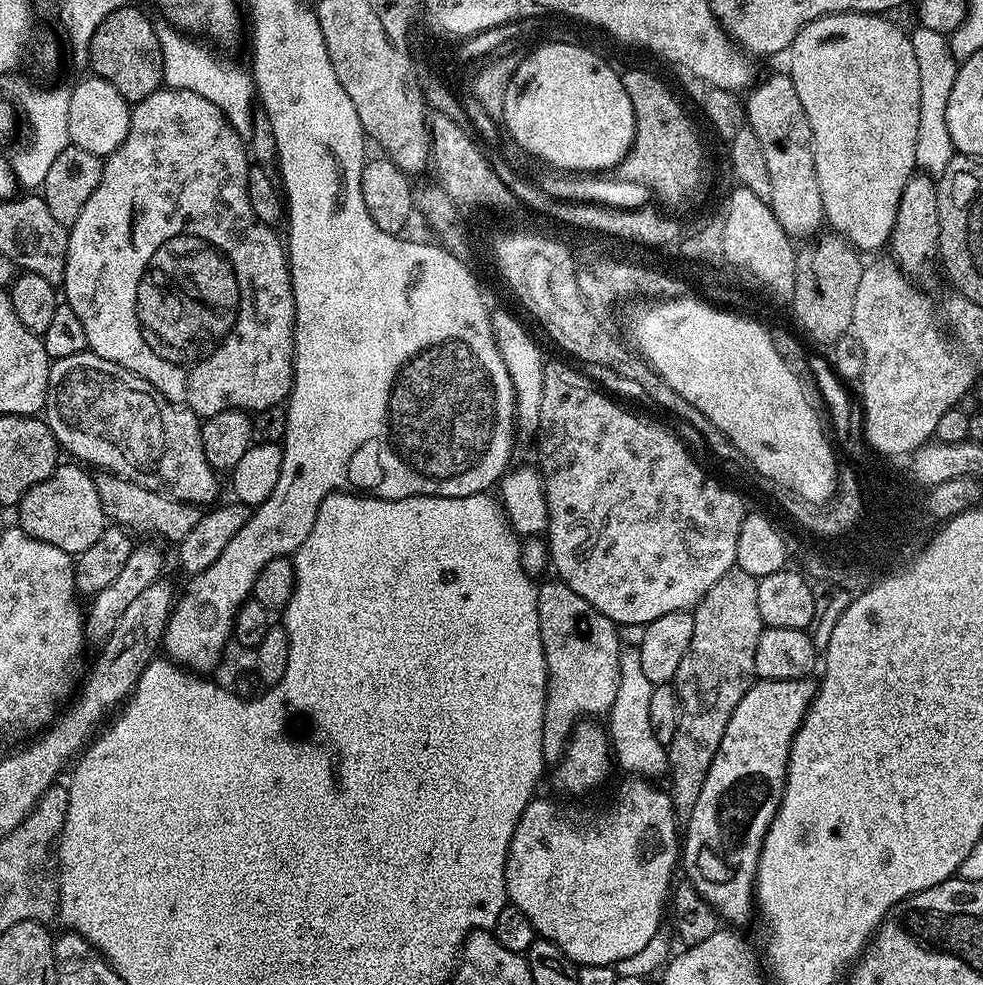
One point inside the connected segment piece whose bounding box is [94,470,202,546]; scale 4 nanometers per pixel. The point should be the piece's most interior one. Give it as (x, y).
(130, 506)

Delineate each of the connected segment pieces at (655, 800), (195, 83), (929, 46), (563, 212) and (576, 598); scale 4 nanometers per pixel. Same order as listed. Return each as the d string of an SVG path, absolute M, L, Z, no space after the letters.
M624 778L620 784L620 789L616 792L616 797L609 802L605 808L575 808L575 803L564 802L568 804L551 804L548 800L533 798L522 812L522 818L518 820L518 826L512 835L510 850L506 858L506 890L508 899L534 926L537 937L542 940L554 942L562 951L567 954L577 966L589 964L590 966L606 966L607 964L615 966L622 962L624 958L630 958L636 954L656 933L661 931L662 924L660 919L666 916L666 905L670 900L670 889L673 887L674 879L672 875L678 872L678 861L682 856L682 828L678 823L676 807L672 805L671 795L660 788L655 788L656 784L651 779L643 778Z
M159 25L156 33L159 45L162 46L163 83L169 88L191 90L208 102L213 102L231 122L232 128L245 140L249 139L256 96L251 75L245 69L243 71L220 58L208 45L198 41L201 39L192 37L173 25Z
M919 26L913 27L910 35L914 46L914 58L918 58L918 83L922 86L922 102L918 106L918 146L916 147L916 167L921 173L933 178L939 176L950 166L953 156L957 155L956 147L950 142L946 130L944 111L954 86L958 62L950 54L950 46L945 33Z
M500 162L495 165L498 178L509 187L514 198L524 208L533 208L568 228L581 228L584 232L601 232L604 236L617 236L620 240L634 240L638 244L672 244L681 239L678 223L649 214L646 208L611 208L610 205L600 205L594 202L555 200L546 195L538 185L515 172L509 164Z
M552 578L549 584L541 583L537 587L538 594L538 622L540 623L540 637L546 658L548 671L548 697L544 711L544 758L548 762L559 761L562 753L567 749L568 741L581 723L583 712L602 712L608 714L614 706L619 684L619 656L622 642L617 625L612 623L606 614L602 614L582 594L574 594L570 586L566 586L559 579Z

